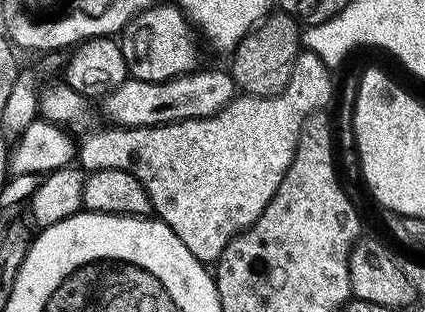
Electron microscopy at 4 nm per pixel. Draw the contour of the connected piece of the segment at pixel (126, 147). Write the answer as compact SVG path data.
M303 49L298 52L288 85L278 95L263 97L242 93L214 115L165 123L159 127L105 125L80 139L76 147L77 162L87 172L124 169L124 173L132 173L132 177L144 185L153 214L168 224L180 241L184 241L184 249L202 263L213 264L236 235L247 231L258 220L276 189L280 189L280 181L284 181L292 165L308 117L329 108L330 98L334 95L334 79L330 75L333 75L331 68L326 67L316 53Z

